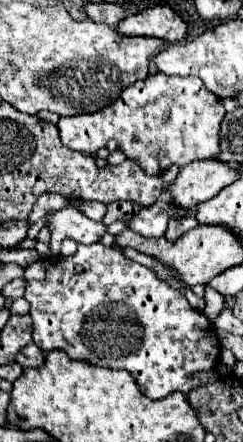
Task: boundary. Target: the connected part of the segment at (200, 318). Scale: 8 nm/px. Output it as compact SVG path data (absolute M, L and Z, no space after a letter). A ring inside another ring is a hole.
M101 243L77 245L75 255L71 255L71 257L57 257L55 261L51 261L51 259L39 259L39 261L31 263L29 267L25 267L23 279L27 281L27 285L25 285L25 299L31 305L31 311L29 313L33 317L33 343L41 351L45 351L45 353L47 351L53 351L53 349L63 349L63 351L67 351L69 357L79 359L79 361L87 361L91 365L109 367L109 369L125 369L125 371L129 371L135 377L135 383L139 385L139 391L143 395L147 395L149 399L163 399L163 397L167 397L169 393L175 393L175 391L187 395L191 389L195 389L197 385L201 385L199 379L191 379L191 377L195 373L199 373L199 371L211 371L217 365L217 359L219 359L219 339L217 339L215 325L203 313L195 311L189 305L189 301L179 291L175 291L169 285L165 285L163 281L159 281L157 275L151 269L147 269L147 267L143 267L143 265L127 259L115 247L105 247Z

